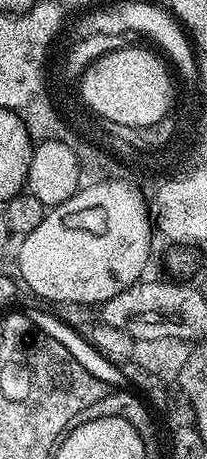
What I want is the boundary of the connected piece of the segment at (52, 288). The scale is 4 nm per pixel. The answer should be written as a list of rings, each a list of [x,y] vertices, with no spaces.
[[[109,178],[101,180],[101,184],[81,187],[79,192],[57,208],[47,209],[42,222],[38,222],[35,230],[19,241],[19,279],[28,283],[28,288],[34,295],[41,296],[44,300],[65,300],[68,304],[99,306],[145,275],[144,267],[148,264],[148,251],[152,248],[152,236],[154,237],[150,210],[143,206],[138,189],[126,182]]]

